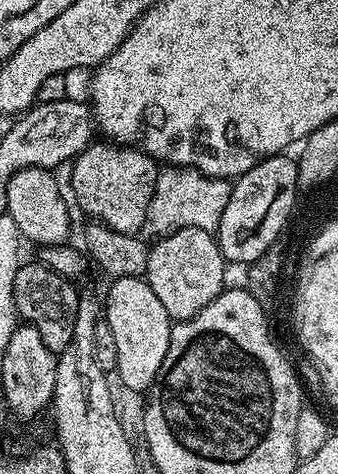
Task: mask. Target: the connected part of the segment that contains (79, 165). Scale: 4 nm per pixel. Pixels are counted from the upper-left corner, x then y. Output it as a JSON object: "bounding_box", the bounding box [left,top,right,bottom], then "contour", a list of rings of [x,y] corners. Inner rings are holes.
{"bounding_box":[70,144,160,235],"contour":[[[92,144],[79,153],[78,158],[70,163],[71,190],[79,201],[79,206],[88,215],[88,219],[103,222],[117,232],[138,235],[139,229],[147,226],[147,213],[151,197],[155,191],[155,181],[159,175],[160,167],[155,159],[149,157],[144,150],[137,150],[134,146],[121,146],[118,144]]]}

